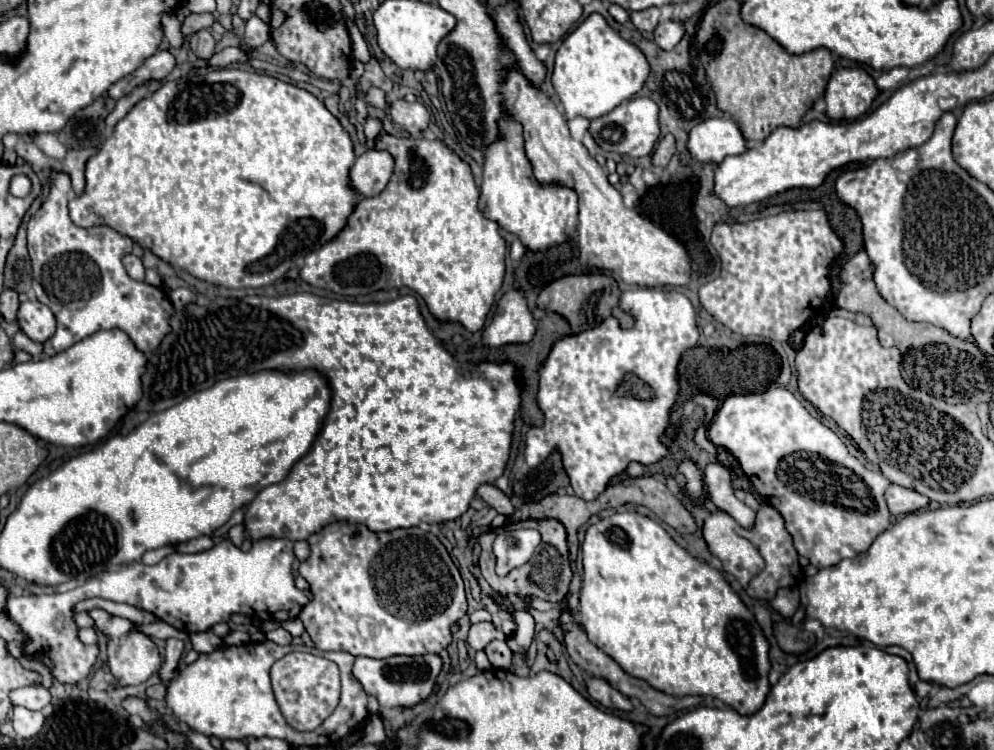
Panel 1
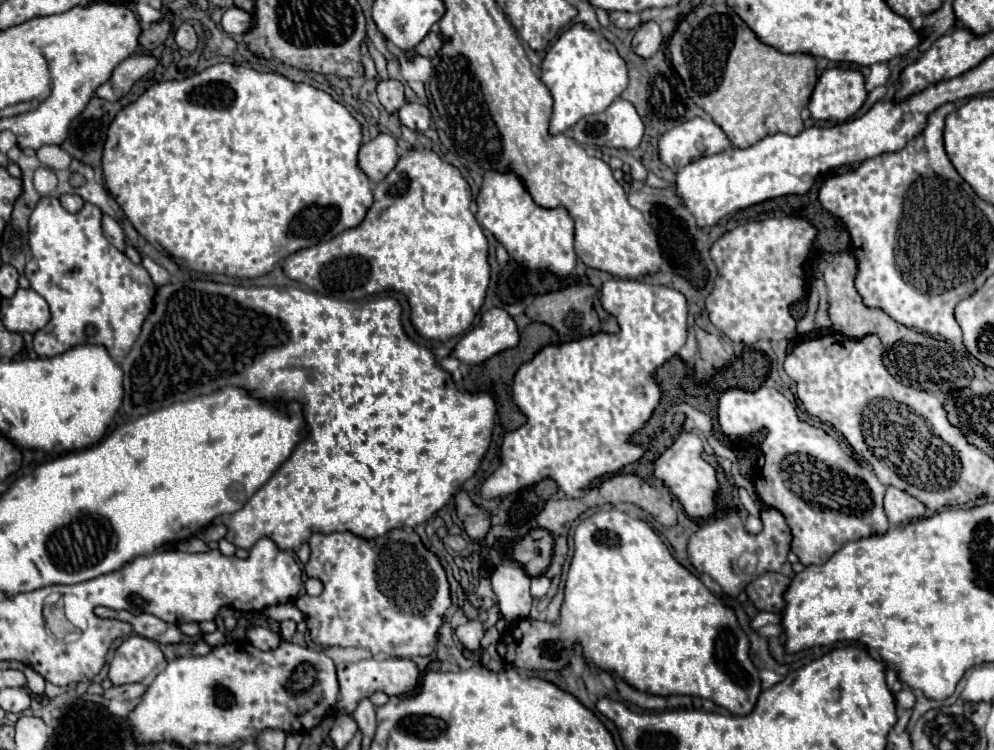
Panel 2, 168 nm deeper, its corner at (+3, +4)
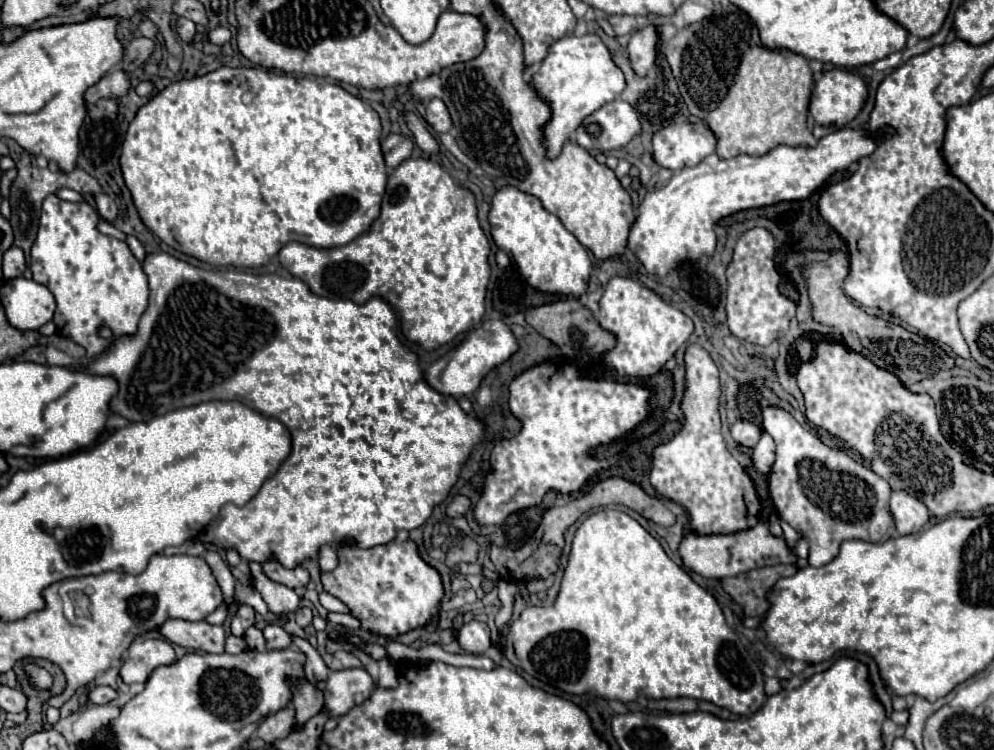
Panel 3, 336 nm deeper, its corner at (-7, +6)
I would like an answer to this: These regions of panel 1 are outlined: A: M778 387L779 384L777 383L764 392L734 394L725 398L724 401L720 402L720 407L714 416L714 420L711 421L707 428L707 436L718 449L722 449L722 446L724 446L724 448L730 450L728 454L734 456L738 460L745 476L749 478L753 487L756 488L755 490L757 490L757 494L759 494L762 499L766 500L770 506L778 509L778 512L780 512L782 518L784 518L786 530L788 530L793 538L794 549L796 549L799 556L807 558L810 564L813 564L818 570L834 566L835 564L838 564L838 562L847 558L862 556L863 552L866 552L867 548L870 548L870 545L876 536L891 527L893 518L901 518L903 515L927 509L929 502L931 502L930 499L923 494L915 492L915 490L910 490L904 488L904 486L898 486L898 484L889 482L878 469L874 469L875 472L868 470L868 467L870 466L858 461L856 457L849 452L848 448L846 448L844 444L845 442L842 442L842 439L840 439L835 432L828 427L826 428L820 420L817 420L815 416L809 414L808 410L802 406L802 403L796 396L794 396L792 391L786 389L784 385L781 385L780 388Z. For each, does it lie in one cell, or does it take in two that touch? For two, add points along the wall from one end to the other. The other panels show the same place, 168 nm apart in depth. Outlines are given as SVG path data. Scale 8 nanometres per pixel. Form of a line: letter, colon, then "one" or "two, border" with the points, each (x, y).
A: two, border (891, 483), (884, 492), (884, 499), (892, 518)

